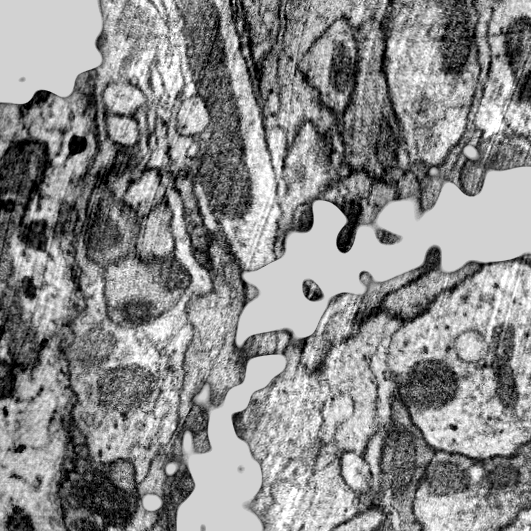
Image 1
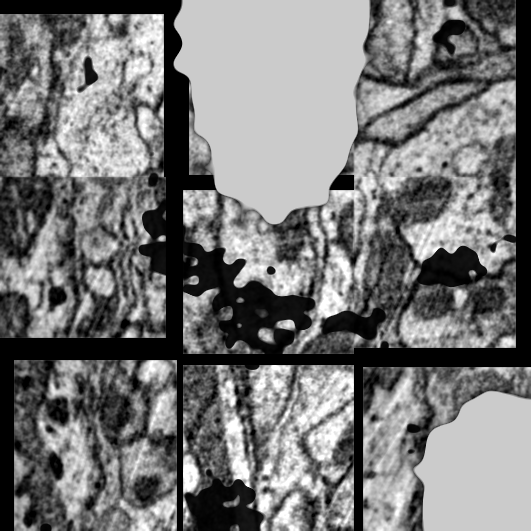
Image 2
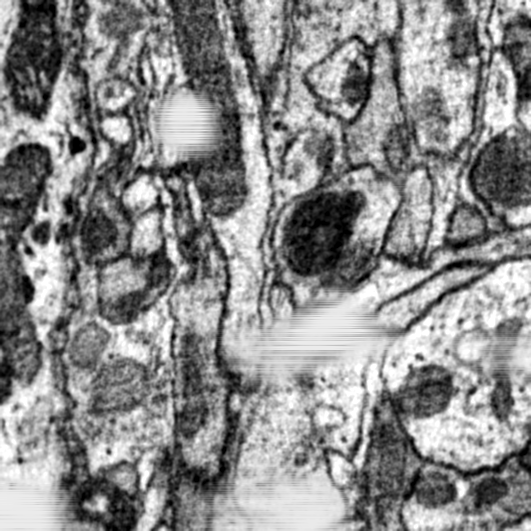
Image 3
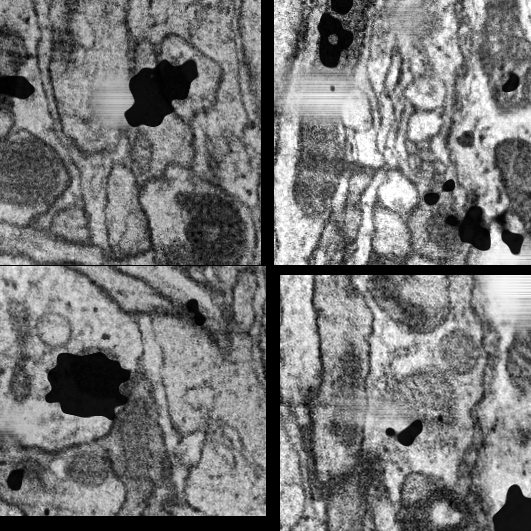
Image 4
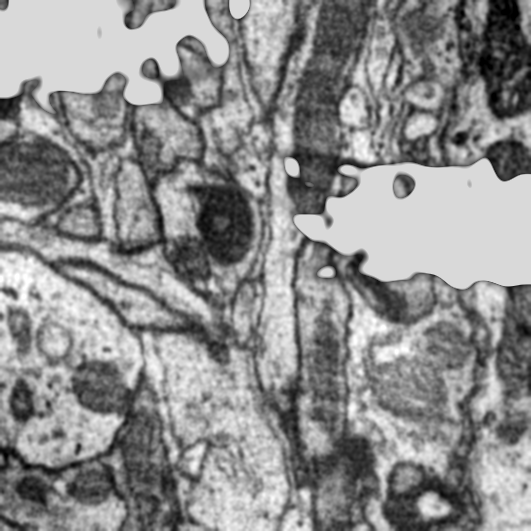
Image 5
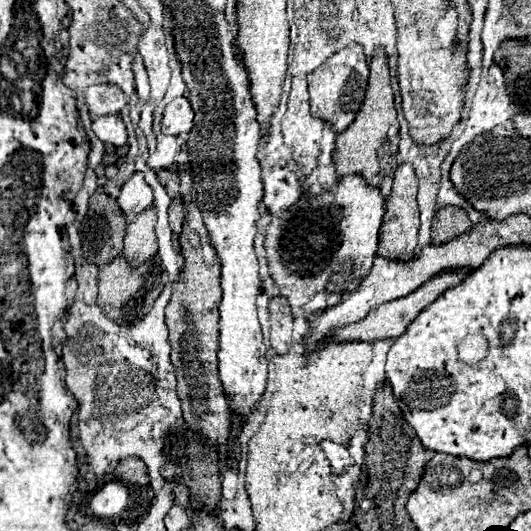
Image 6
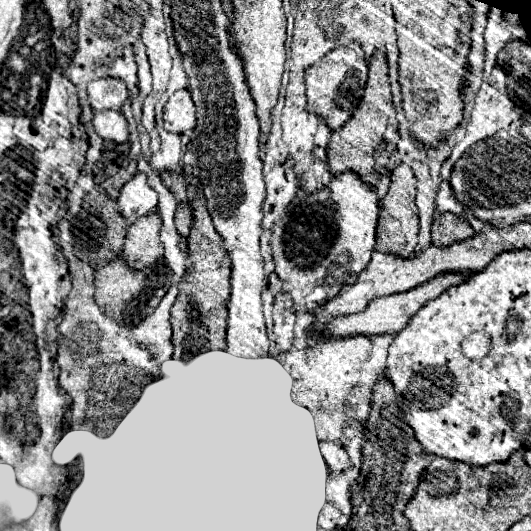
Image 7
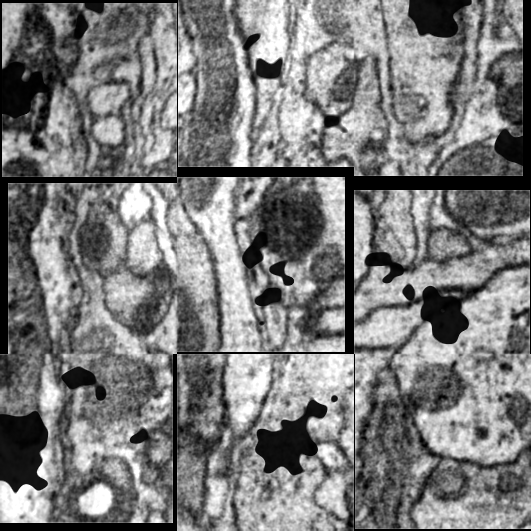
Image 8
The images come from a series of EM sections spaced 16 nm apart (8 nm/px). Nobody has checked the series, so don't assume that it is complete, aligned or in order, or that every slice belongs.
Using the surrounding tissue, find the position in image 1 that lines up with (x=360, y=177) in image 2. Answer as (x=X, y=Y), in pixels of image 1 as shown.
(x=371, y=356)

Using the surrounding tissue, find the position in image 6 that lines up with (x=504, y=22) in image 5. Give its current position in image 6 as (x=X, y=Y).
(x=24, y=21)

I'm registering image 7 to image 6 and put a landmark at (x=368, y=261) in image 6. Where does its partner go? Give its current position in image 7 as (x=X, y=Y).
(x=366, y=255)

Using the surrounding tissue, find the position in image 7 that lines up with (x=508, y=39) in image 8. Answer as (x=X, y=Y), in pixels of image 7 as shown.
(x=513, y=28)

